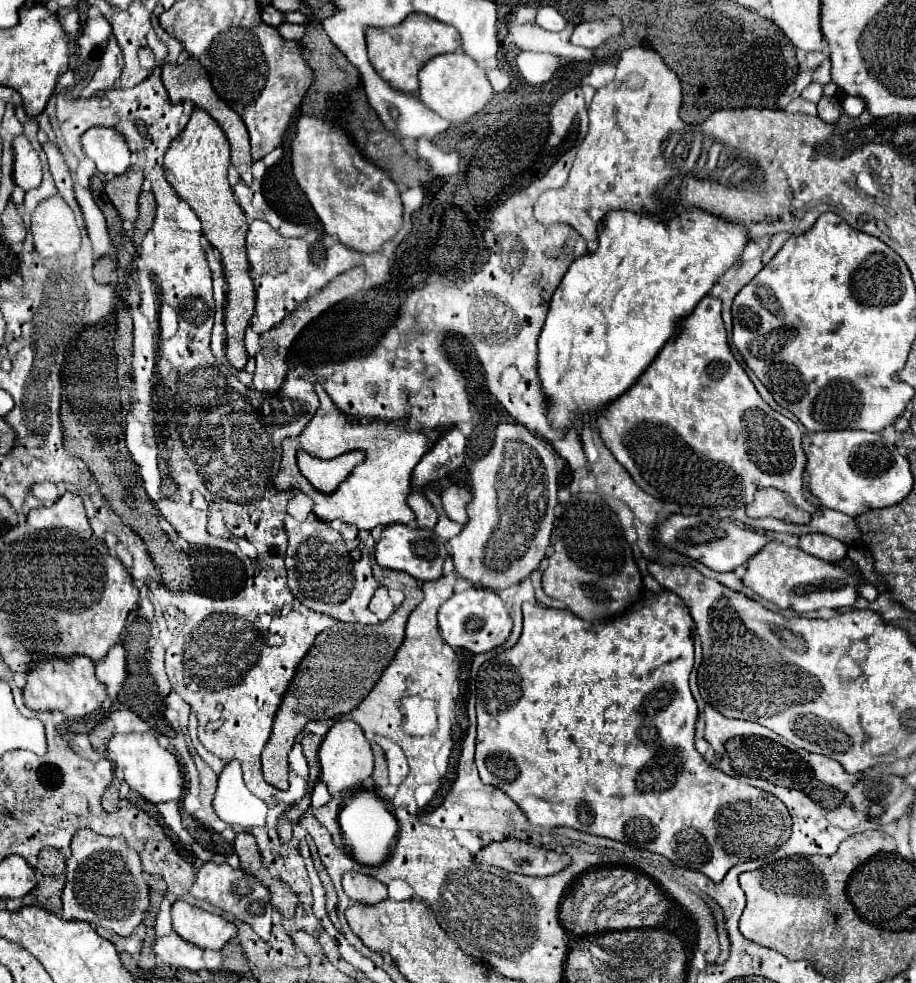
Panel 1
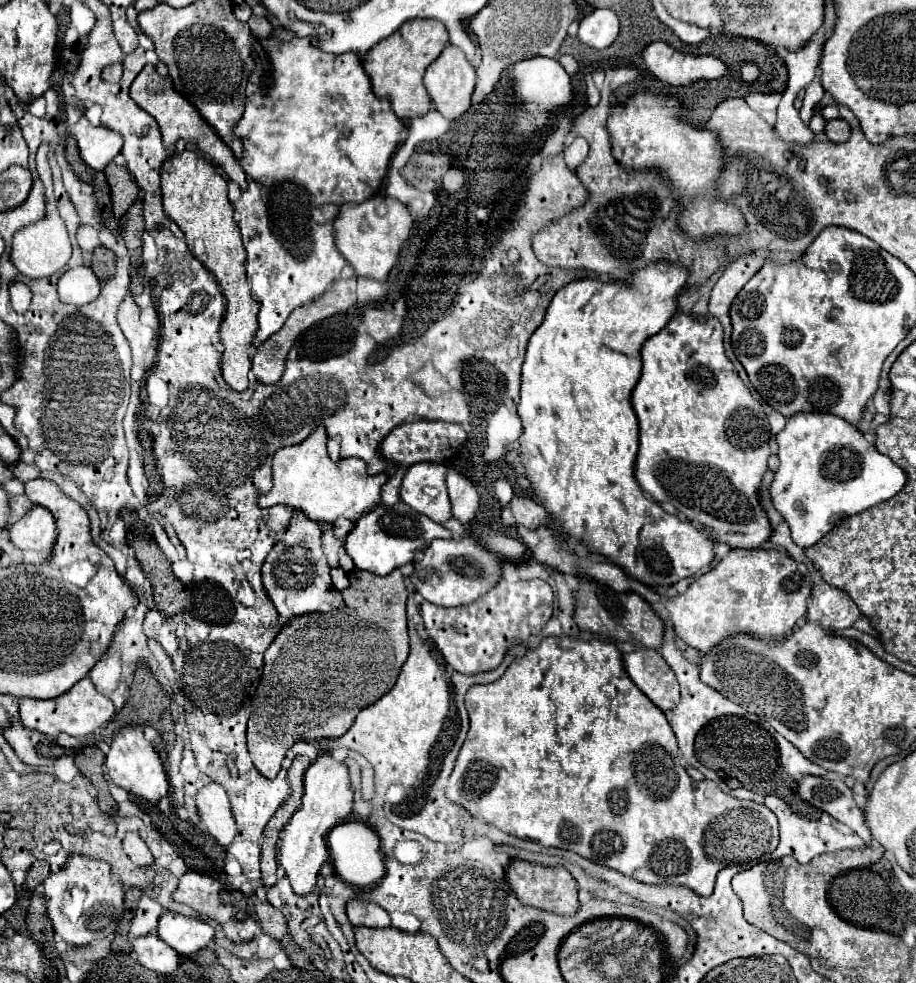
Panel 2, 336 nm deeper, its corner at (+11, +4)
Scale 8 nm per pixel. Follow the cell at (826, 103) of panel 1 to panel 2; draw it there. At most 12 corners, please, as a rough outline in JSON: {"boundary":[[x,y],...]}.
{"boundary":[[844,119],[826,123],[826,135],[834,143],[850,137],[850,125]]}

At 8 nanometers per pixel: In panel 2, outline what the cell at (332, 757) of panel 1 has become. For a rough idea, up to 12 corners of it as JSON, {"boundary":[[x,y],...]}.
{"boundary":[[328,753],[304,773],[282,827],[280,867],[296,895],[316,889],[328,833],[352,813],[348,767]]}

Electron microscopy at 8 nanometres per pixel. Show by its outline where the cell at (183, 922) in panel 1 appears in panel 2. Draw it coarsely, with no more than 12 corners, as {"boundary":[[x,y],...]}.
{"boundary":[[168,911],[158,937],[190,957],[208,945],[214,929],[200,919]]}

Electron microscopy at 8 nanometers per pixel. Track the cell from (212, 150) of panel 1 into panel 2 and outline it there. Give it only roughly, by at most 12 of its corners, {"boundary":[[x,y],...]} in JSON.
{"boundary":[[188,149],[162,167],[164,213],[226,297],[222,377],[250,385],[258,303],[224,175]]}

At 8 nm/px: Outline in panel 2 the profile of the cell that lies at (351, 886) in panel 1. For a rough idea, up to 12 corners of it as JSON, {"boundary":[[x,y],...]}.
{"boundary":[[350,901],[348,919],[354,927],[390,927],[380,905]]}

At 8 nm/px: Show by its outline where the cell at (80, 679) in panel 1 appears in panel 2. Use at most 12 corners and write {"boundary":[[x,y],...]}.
{"boundary":[[88,677],[66,695],[20,699],[20,721],[48,737],[84,737],[114,705]]}

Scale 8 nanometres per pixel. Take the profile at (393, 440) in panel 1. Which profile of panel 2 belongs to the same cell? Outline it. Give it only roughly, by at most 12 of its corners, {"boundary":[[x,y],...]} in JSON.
{"boundary":[[326,429],[278,449],[258,505],[314,521],[356,521],[380,503],[386,475],[332,461]]}

